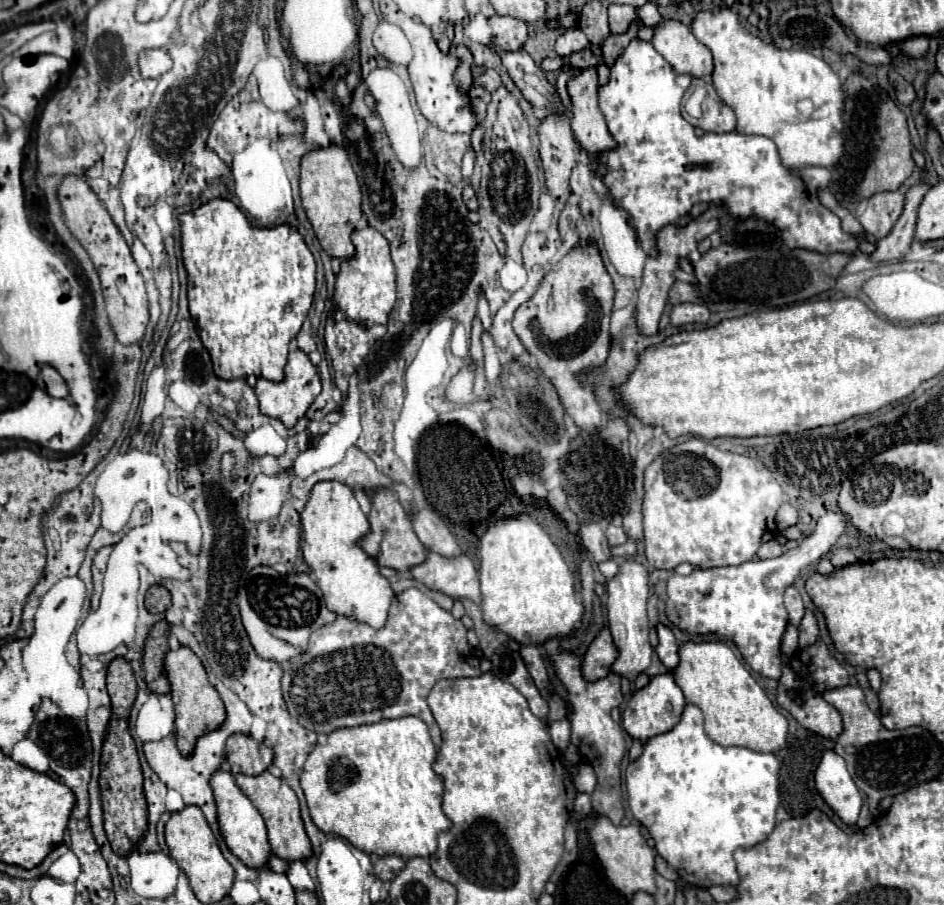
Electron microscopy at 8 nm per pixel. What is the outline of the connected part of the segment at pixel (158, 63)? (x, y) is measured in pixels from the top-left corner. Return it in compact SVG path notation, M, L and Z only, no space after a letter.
M149 48L139 52L139 70L143 78L159 78L173 66L165 48Z

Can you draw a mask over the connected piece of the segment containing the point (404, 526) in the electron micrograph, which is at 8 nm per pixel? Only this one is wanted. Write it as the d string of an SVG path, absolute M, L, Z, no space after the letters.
M379 490L371 494L371 514L369 514L371 530L363 538L361 546L363 550L373 556L381 566L389 566L395 570L411 570L413 566L419 566L427 558L427 548L419 542L415 530L411 528L411 520L407 518L407 512L399 504L397 496L391 490Z

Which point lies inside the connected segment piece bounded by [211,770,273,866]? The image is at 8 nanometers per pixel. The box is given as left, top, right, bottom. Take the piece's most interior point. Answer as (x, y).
(241, 824)

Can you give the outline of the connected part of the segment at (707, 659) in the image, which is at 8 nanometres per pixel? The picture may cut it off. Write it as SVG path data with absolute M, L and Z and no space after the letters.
M687 642L679 648L679 656L681 662L673 670L677 686L683 690L685 700L703 712L705 732L713 742L721 746L743 746L755 752L779 752L787 744L787 718L771 704L725 642Z

